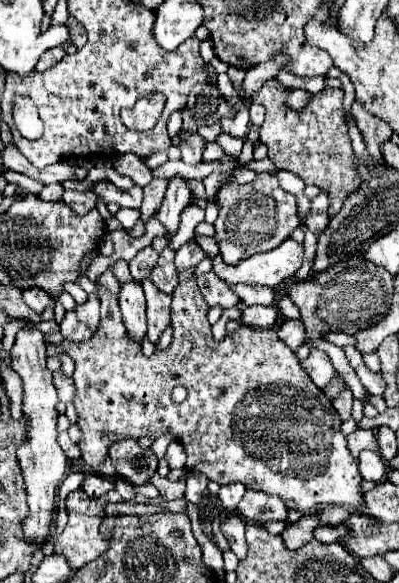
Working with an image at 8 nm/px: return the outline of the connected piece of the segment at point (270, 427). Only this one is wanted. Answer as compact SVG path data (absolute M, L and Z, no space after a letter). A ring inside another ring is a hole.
M193 279L181 281L172 294L170 323L173 327L173 337L171 344L163 351L155 351L149 357L143 357L141 347L135 343L129 343L125 337L125 327L123 327L123 319L121 319L121 311L119 311L119 303L117 303L117 295L109 293L107 289L101 287L101 325L99 325L99 337L93 337L87 343L73 343L69 345L67 353L73 357L75 361L75 373L73 373L73 381L77 387L77 399L75 399L75 409L79 413L79 427L83 431L83 441L81 441L81 453L83 453L83 461L91 467L91 471L95 473L103 473L103 475L115 475L115 469L111 465L111 459L107 455L107 447L113 441L119 441L121 437L161 437L165 433L169 433L175 441L179 441L185 447L187 453L187 471L195 471L195 473L203 473L207 475L211 481L217 481L219 485L229 485L235 481L241 481L247 489L257 489L275 497L281 497L285 501L287 509L299 509L301 513L309 513L313 507L317 507L319 503L327 503L327 505L347 505L347 507L359 507L363 503L363 495L359 491L359 483L361 483L361 473L359 473L359 461L353 459L353 455L347 449L347 439L343 439L341 435L341 419L337 417L331 401L323 395L321 389L317 389L313 385L313 381L307 377L307 373L301 369L299 359L295 357L295 353L277 337L275 329L249 329L249 327L241 327L239 331L227 335L221 343L215 343L212 335L212 326L207 321L208 305L203 299L203 295L197 289L197 283ZM177 385L185 385L187 387L187 399L183 403L175 403L171 397L173 387ZM101 433L111 433L109 437L101 437Z

